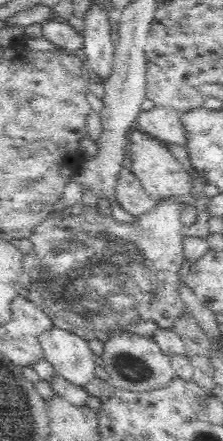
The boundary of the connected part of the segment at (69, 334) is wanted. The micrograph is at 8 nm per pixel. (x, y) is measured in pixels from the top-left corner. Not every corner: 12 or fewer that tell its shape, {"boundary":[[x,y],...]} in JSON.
{"boundary":[[53,325],[41,332],[44,358],[73,385],[96,376],[88,339]]}

